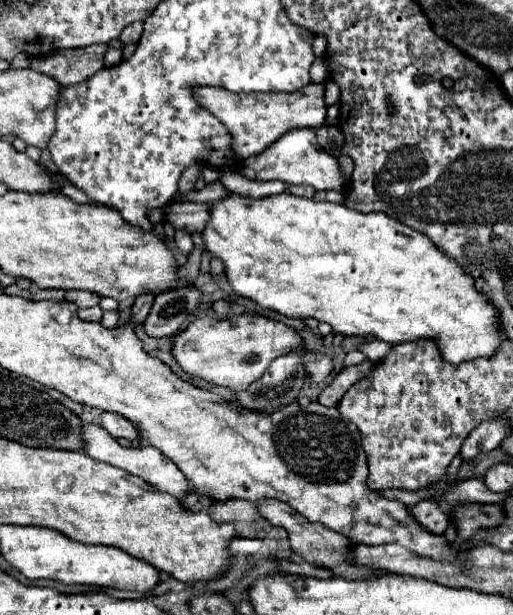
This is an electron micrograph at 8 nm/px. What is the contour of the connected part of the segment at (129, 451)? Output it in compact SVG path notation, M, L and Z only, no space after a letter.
M86 423L86 427L84 427L84 441L86 441L86 449L84 449L86 455L90 455L96 461L104 461L104 463L110 463L114 467L126 469L128 473L134 473L136 477L142 477L144 481L154 485L158 491L166 491L178 499L192 493L192 487L190 487L188 479L182 475L182 471L170 459L166 459L156 447L150 447L150 445L146 445L146 447L122 447L104 427L92 425L92 423Z

